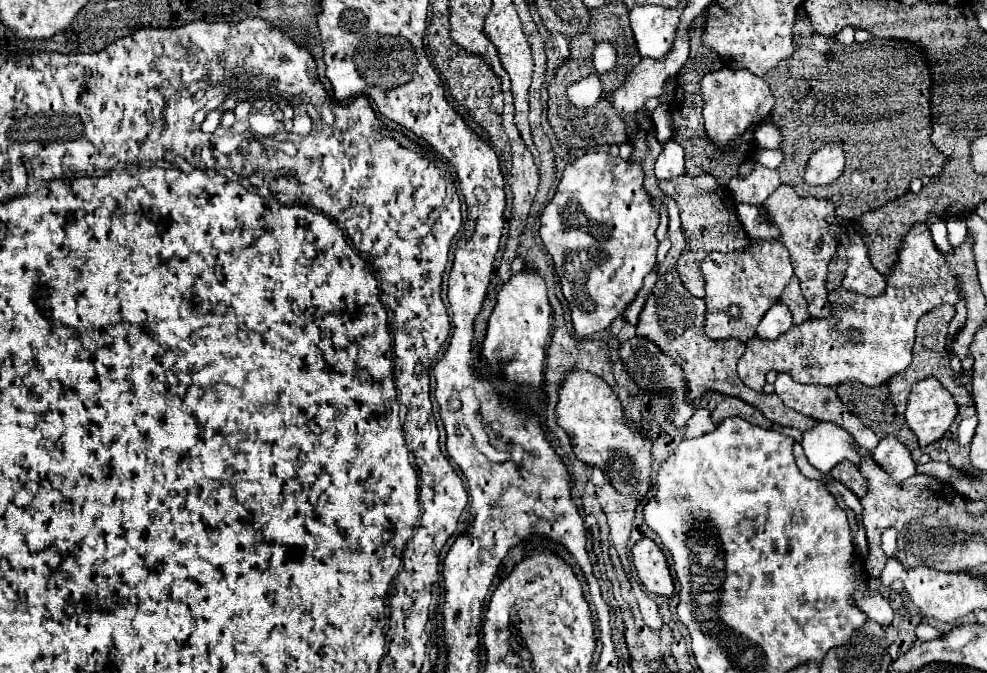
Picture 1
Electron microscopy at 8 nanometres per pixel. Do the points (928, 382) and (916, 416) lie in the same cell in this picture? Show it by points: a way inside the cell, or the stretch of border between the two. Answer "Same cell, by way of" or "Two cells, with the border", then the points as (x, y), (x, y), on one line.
Same cell, by way of (922, 399)

